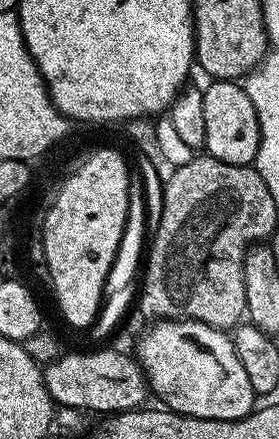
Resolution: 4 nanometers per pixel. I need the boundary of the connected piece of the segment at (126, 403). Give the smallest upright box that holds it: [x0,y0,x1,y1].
[43,351,150,413]

